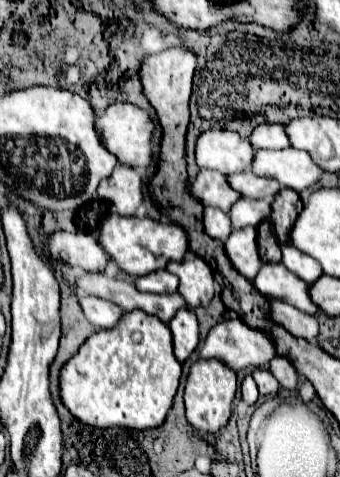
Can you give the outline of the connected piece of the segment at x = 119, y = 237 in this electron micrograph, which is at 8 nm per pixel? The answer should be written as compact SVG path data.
M109 207L109 216L99 224L97 240L101 248L109 254L109 258L129 276L141 276L147 272L163 270L169 260L183 260L187 252L187 234L171 222L155 222L151 218L137 218L137 216L119 216Z

